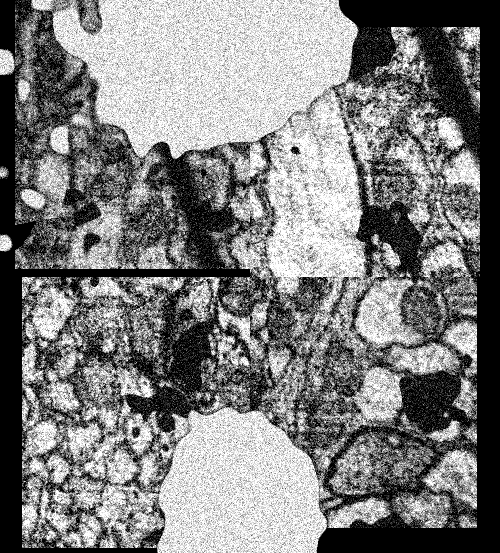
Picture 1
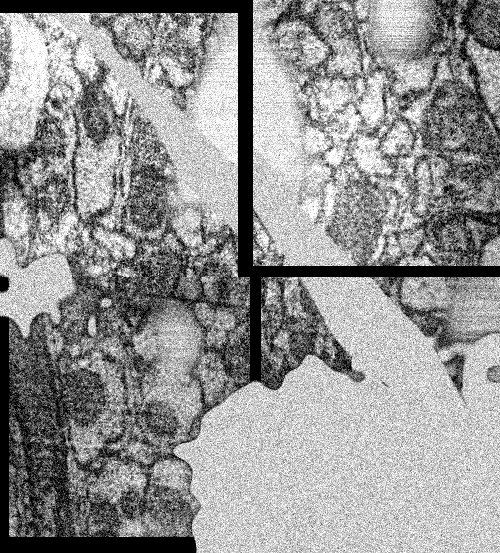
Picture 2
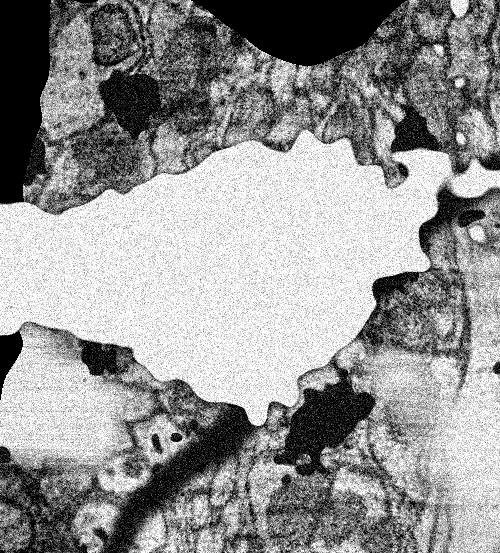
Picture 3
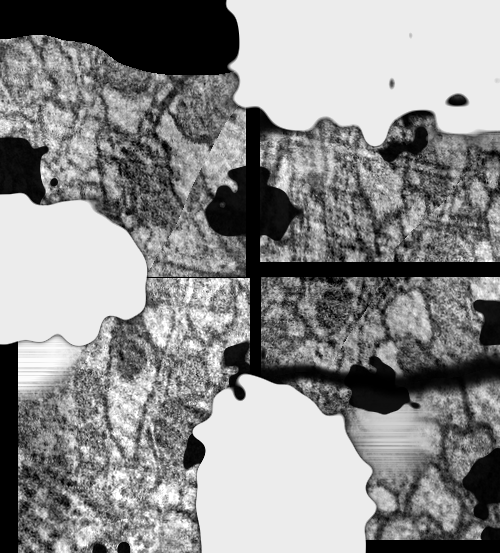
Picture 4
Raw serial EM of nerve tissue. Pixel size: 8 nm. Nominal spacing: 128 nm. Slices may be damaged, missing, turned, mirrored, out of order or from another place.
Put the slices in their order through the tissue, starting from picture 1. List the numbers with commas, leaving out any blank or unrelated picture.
1, 3, 2, 4

